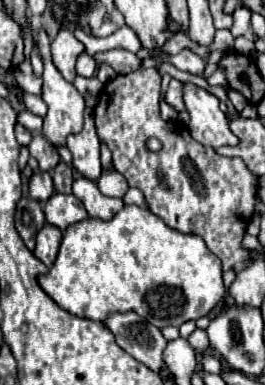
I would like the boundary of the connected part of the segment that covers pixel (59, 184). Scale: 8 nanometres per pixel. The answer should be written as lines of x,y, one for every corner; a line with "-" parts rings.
60,161
56,165
56,169
52,171
52,179
54,179
54,187
56,187
58,193
72,193
74,175
72,175
72,167
70,165

